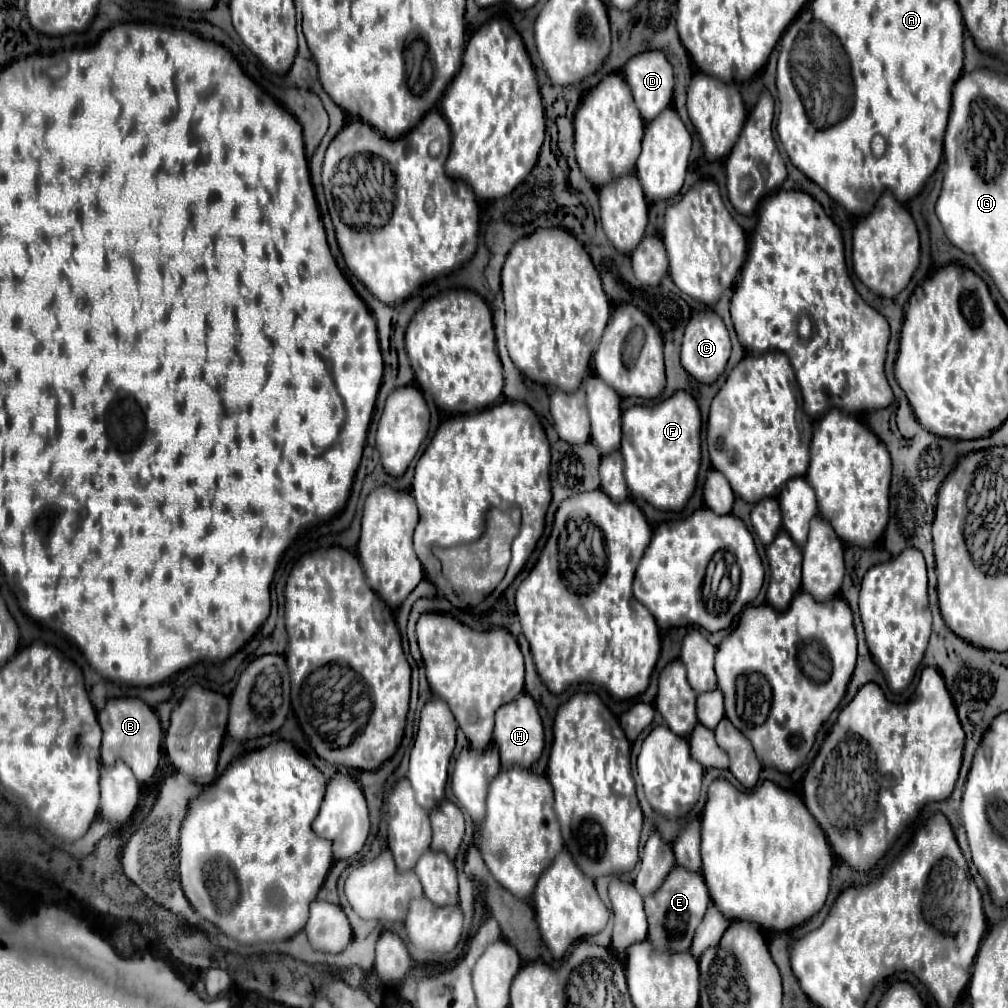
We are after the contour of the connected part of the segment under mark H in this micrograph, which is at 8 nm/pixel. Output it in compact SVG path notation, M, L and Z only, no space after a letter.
M523 692L513 702L501 706L495 712L495 730L493 730L493 742L499 746L501 754L501 766L511 768L511 764L519 764L523 768L531 768L531 764L541 756L543 752L543 724L537 710L535 700Z

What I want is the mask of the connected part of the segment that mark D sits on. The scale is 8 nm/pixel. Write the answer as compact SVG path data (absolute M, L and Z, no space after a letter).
M647 50L635 54L623 70L631 86L635 104L645 122L653 120L663 108L671 104L673 96L673 68L663 52Z

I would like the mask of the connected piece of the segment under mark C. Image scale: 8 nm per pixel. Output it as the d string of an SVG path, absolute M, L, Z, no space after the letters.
M695 310L687 328L685 328L685 336L683 336L683 344L681 344L681 364L683 364L683 368L695 380L711 384L725 370L729 354L731 354L731 338L729 338L729 332L727 332L721 316L715 314L713 310L705 310L705 312Z

